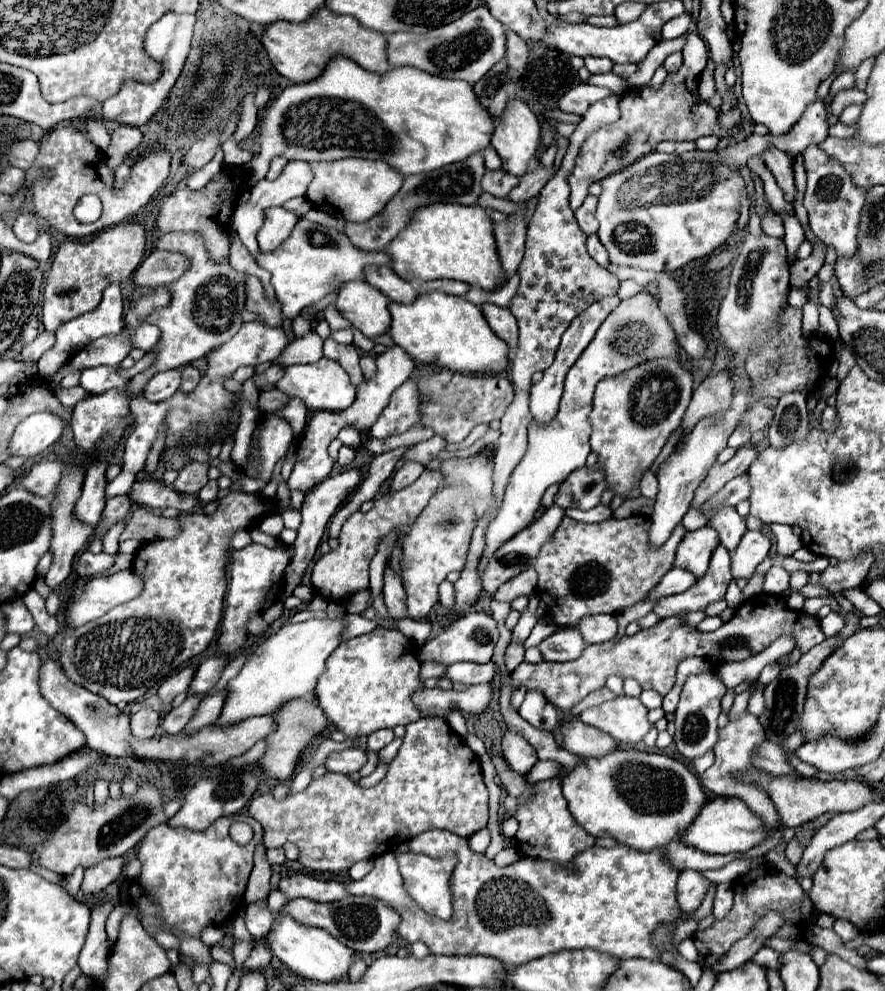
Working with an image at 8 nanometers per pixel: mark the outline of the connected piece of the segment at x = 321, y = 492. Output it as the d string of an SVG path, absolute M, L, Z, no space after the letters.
M347 470L347 472L341 472L341 474L335 474L335 476L325 478L323 482L319 482L317 486L313 486L313 488L305 494L305 500L303 500L303 506L301 506L303 522L301 522L301 526L299 526L299 530L297 530L299 536L297 536L295 544L293 544L293 548L295 548L295 558L293 558L291 566L289 566L289 570L299 572L299 574L305 572L307 564L313 560L315 550L317 550L317 546L319 546L323 534L325 534L325 526L327 526L329 518L331 518L331 516L335 514L335 510L349 498L349 494L359 486L359 482L361 482L359 470Z

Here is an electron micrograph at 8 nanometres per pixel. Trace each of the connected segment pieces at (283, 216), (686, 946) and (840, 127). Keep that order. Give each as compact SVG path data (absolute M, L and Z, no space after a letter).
M285 208L265 210L265 222L257 232L257 242L261 252L273 252L281 242L285 242L291 236L295 224L297 216Z
M687 938L679 943L677 946L677 951L681 956L683 956L686 960L691 962L697 962L699 953L695 948L694 942L692 938Z
M837 122L835 126L831 126L831 136L837 136L837 138L845 138L845 136L851 138L855 132L857 132L857 124L847 126L843 122Z

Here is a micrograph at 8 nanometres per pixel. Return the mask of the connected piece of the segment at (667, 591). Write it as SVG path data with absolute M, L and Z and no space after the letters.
M671 568L663 578L661 582L655 586L655 590L651 590L647 594L645 600L659 600L663 596L671 596L671 594L679 594L681 590L687 590L697 578L685 570L675 570Z

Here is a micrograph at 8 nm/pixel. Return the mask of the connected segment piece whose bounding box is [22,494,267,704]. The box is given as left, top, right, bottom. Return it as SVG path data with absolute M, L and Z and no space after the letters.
M227 494L219 500L219 506L213 516L207 514L183 514L183 532L173 540L153 540L143 544L135 556L135 572L145 580L145 590L141 596L125 602L121 606L111 608L101 618L87 622L79 628L59 626L57 616L47 614L46 608L38 598L38 593L31 589L22 600L31 612L36 626L53 638L53 644L59 654L59 664L65 674L79 686L91 690L93 694L103 696L111 704L117 702L133 702L145 692L153 690L163 682L167 674L183 666L193 656L201 654L209 642L215 638L219 622L223 618L223 602L227 592L227 562L229 562L229 548L231 548L231 534L239 528L249 528L251 522L263 518L267 506L263 504L261 496L255 494Z

